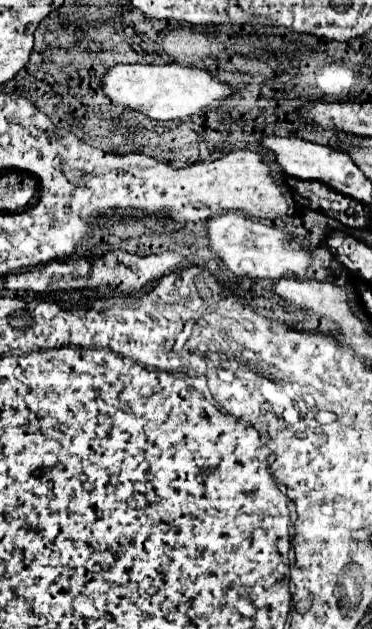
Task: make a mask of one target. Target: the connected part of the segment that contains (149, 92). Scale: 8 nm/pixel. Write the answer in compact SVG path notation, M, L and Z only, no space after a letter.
M120 64L108 70L102 78L102 92L112 100L126 104L128 108L142 112L154 120L188 118L198 110L212 108L216 100L234 94L232 86L218 80L218 76L206 68L182 66L182 64Z

